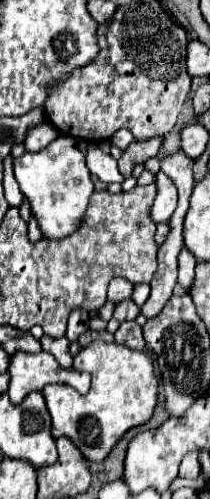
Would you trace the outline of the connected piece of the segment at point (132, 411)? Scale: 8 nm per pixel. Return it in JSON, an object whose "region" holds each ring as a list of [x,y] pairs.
{"region":[[[94,341],[74,357],[76,371],[90,373],[90,391],[82,397],[66,385],[46,385],[42,389],[52,417],[52,437],[68,437],[88,461],[104,461],[116,441],[132,427],[146,423],[156,405],[154,367],[146,351],[132,351],[118,343]]]}

